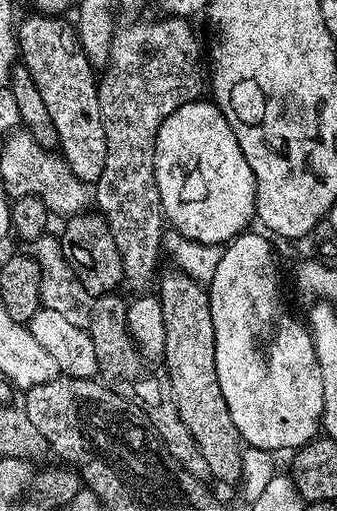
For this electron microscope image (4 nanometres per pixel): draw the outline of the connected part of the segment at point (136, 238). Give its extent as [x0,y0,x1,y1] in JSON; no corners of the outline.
[95,17,207,283]

